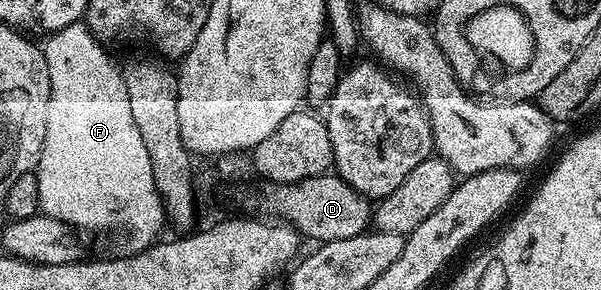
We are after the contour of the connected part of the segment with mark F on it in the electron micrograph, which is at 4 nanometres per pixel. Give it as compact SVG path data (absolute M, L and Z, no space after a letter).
M83 21L52 32L46 39L49 40L43 43L43 50L51 81L51 101L47 113L47 133L35 168L40 210L81 233L122 231L129 238L130 252L152 247L158 242L160 235L157 234L161 226L166 226L167 218L164 201L156 189L147 145L143 145L139 125L135 125L135 117L131 115L124 74L101 48L104 47L102 40L89 32L88 25Z

